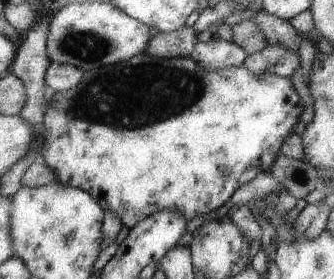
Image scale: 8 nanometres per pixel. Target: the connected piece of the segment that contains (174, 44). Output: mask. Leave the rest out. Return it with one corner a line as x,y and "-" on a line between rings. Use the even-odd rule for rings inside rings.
183,26
174,32
151,36
144,53
156,58
187,58
197,42
194,29

